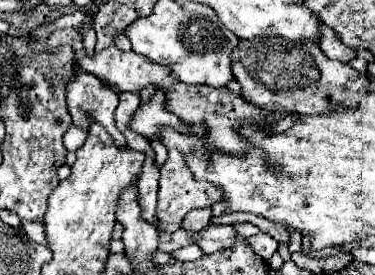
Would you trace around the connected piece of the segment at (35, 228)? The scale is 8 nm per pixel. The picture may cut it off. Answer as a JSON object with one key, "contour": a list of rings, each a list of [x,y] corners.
{"contour":[[[22,223],[24,231],[28,233],[28,237],[40,245],[48,245],[48,239],[46,239],[46,231],[44,231],[44,225],[42,223]]]}

